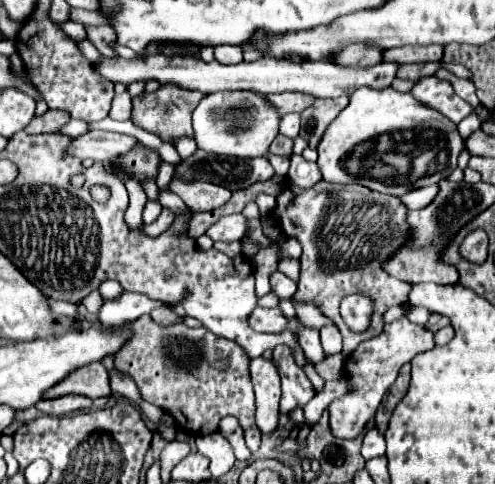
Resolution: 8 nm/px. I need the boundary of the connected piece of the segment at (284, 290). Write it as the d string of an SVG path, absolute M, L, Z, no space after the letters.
M275 271L275 273L271 275L271 289L273 289L273 293L277 293L281 299L289 299L289 297L293 297L293 293L297 291L297 283L291 281L287 275Z

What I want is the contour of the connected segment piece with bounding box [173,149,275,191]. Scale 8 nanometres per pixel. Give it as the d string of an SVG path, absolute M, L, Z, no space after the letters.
M195 151L191 157L181 159L173 165L175 177L215 181L217 185L229 187L231 191L247 189L253 183L267 181L275 175L271 163L265 157L241 159L241 157L219 157L207 151Z

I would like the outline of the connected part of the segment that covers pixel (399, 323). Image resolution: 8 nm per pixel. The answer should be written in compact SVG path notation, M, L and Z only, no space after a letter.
M401 317L393 323L387 323L383 333L377 337L371 337L369 341L363 341L349 357L347 357L347 383L349 391L341 399L335 399L327 411L329 411L329 429L339 439L355 439L363 433L365 425L375 417L375 411L379 407L379 401L387 393L387 389L397 379L399 369L409 363L415 355L433 349L435 347L435 335L421 327L411 323L407 317Z

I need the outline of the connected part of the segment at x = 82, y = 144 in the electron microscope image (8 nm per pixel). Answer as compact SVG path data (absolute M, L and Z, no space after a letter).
M89 131L71 143L69 153L79 159L89 157L93 161L117 159L121 155L127 155L131 149L135 149L137 143L139 141L129 135L119 135L109 131Z

